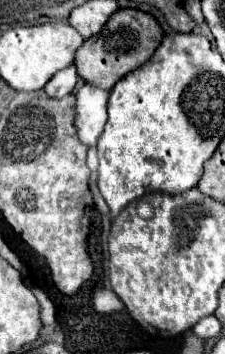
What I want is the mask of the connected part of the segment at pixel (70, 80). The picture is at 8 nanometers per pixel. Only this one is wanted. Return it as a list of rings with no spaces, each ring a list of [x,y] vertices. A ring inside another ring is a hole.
[[[66,66],[64,70],[58,70],[44,86],[46,94],[50,98],[64,98],[66,94],[70,94],[76,86],[76,80],[78,80],[78,74],[76,74],[76,68],[74,66]]]

